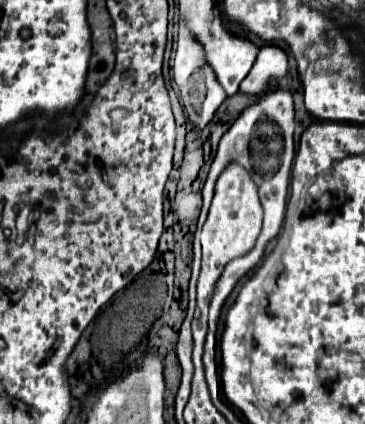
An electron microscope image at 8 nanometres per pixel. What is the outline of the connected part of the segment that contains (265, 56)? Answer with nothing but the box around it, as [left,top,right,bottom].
[241,43,287,93]

